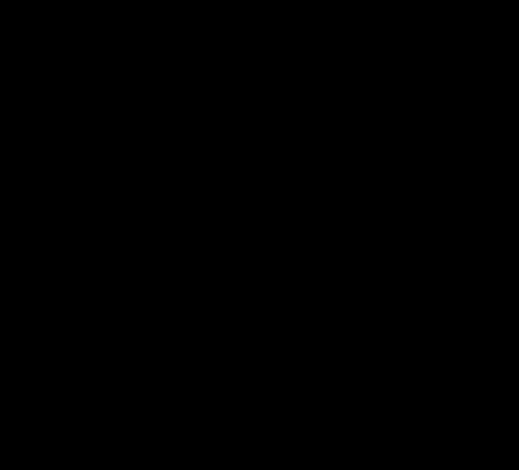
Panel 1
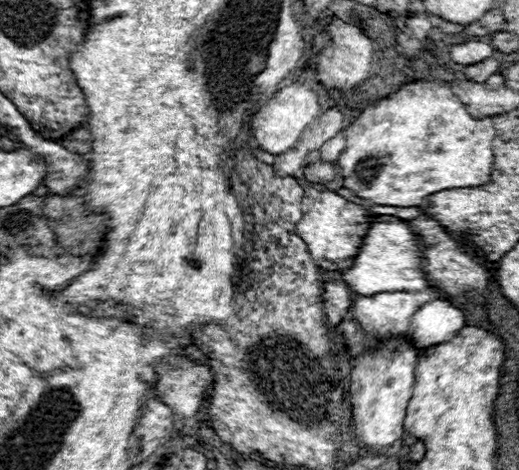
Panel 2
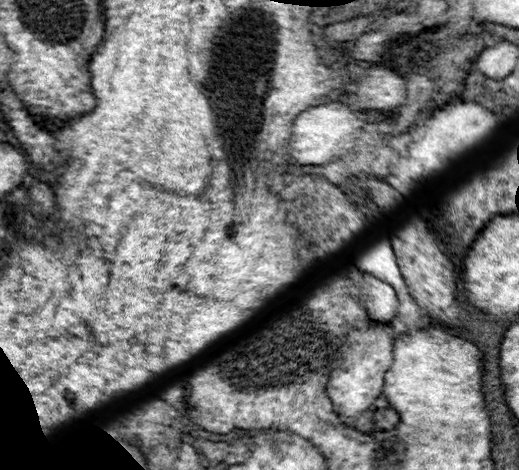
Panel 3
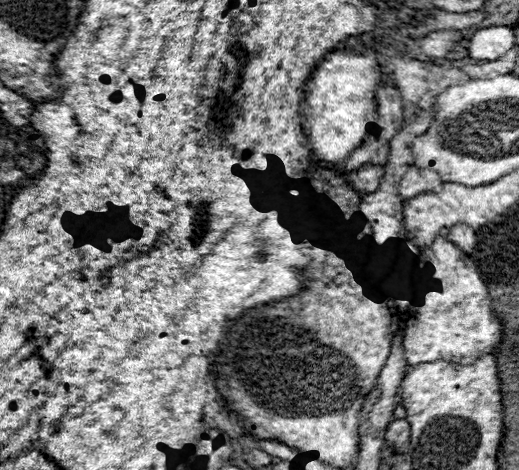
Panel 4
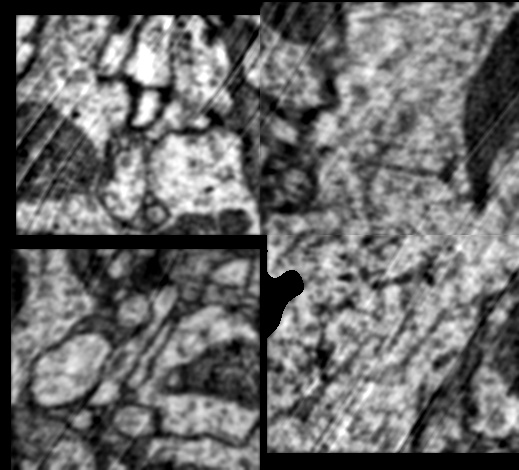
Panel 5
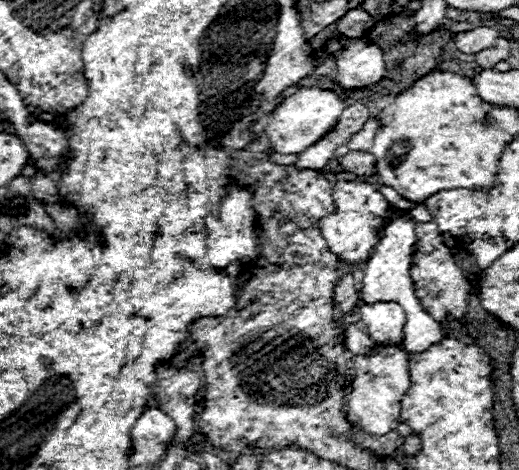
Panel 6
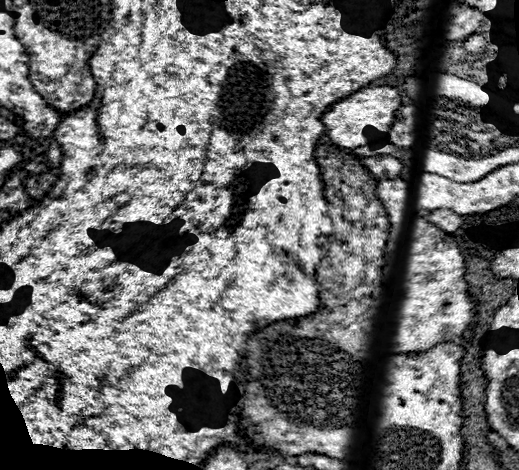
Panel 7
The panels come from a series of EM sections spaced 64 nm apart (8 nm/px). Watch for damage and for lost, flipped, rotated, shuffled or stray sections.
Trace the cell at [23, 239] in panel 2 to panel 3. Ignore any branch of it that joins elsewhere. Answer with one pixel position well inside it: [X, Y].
[13, 220]

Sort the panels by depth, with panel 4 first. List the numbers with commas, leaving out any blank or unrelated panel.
4, 7, 5, 3, 6, 2

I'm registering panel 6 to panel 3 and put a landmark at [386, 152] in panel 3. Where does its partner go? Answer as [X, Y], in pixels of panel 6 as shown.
[373, 125]

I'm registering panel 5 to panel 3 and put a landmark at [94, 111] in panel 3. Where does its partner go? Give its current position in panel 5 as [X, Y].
[340, 106]

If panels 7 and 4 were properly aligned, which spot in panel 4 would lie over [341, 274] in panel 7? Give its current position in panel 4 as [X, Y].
[324, 263]

